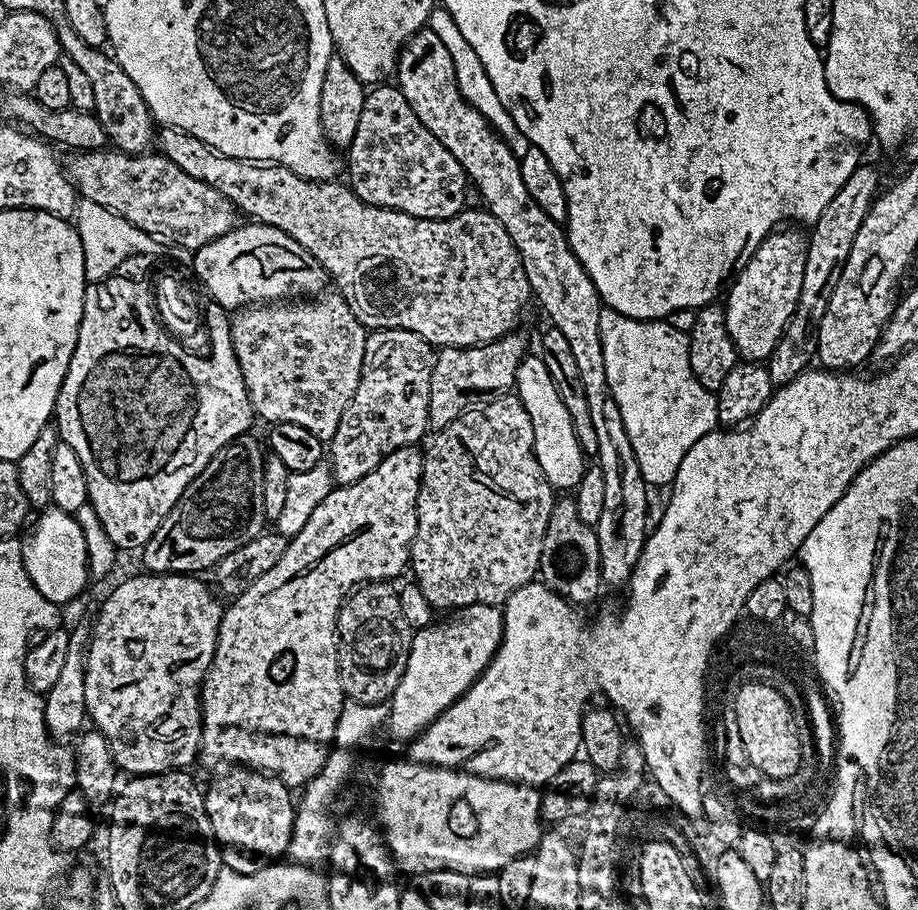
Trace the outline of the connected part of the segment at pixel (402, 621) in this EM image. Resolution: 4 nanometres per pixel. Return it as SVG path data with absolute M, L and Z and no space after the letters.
M369 582L344 598L336 619L336 653L345 697L354 702L383 705L391 701L406 670L414 629L402 614L397 585Z

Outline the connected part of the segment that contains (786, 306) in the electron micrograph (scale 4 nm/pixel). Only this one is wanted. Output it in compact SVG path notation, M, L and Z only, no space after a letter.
M773 231L757 246L750 262L746 262L727 289L728 300L724 304L726 330L734 342L737 357L744 362L767 361L790 322L790 314L794 314L798 290L802 290L808 242L803 231L784 231Z

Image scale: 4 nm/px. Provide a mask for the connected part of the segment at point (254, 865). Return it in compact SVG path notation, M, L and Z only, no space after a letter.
M232 766L227 771L204 792L206 814L210 814L216 843L224 847L223 863L234 871L252 875L259 868L266 867L269 858L280 858L287 853L296 816L294 796L279 776L263 770Z

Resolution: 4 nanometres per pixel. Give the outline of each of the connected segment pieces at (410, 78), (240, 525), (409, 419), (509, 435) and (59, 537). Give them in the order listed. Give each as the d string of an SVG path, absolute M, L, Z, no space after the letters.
M431 26L419 28L418 31L410 37L400 49L399 56L396 57L396 66L394 69L394 80L400 89L400 93L406 98L406 102L410 106L410 110L414 110L414 114L418 114L418 122L422 122L422 126L426 126L426 130L430 130L430 134L434 134L434 138L438 138L438 142L442 142L442 146L446 146L446 150L450 150L450 154L454 154L454 158L458 158L458 162L462 166L462 170L467 174L473 189L477 188L480 191L480 196L484 199L483 207L494 218L498 218L498 222L502 222L502 226L506 230L506 234L510 234L510 242L514 242L514 246L518 250L518 254L522 258L522 266L526 270L526 278L532 287L532 295L535 303L540 303L544 307L544 312L548 315L547 323L553 328L562 330L562 334L566 338L566 342L570 342L570 351L574 354L578 371L582 378L582 386L586 389L586 403L590 409L590 419L594 426L594 431L598 437L598 450L596 451L594 460L595 463L602 470L602 478L608 480L608 489L606 490L606 499L602 505L602 518L598 518L598 522L594 526L596 529L596 537L598 538L598 550L600 551L600 578L605 585L620 584L620 586L627 585L629 578L632 576L634 566L638 562L638 558L644 549L644 542L646 533L650 528L650 520L648 524L648 492L650 492L649 484L642 478L642 470L638 466L638 458L634 454L634 446L630 446L630 434L626 434L626 422L622 422L622 410L618 410L618 402L614 402L614 398L610 394L610 386L606 382L606 362L602 358L602 342L600 341L600 331L598 330L598 318L600 317L600 310L602 301L598 290L594 286L594 282L590 278L590 274L586 274L586 270L582 266L582 262L578 262L578 258L574 254L574 250L568 241L567 231L561 225L554 222L554 218L550 218L545 214L541 208L538 207L538 202L534 202L534 198L530 198L530 194L526 191L526 185L522 183L522 170L520 169L520 157L517 153L512 151L504 139L500 136L499 132L489 124L487 118L482 114L478 114L478 110L474 110L474 106L470 106L470 102L466 102L466 98L462 98L462 94L458 90L458 78L456 77L456 67L454 66L454 58L450 58L450 50L446 50L442 38L438 38L438 34L434 34Z
M252 434L242 435L218 450L145 542L145 569L152 574L200 574L203 568L215 569L222 558L263 533L265 459L265 445L261 441L259 444Z
M381 328L368 332L358 390L354 390L354 398L326 448L337 485L358 482L394 450L419 445L419 440L425 439L433 359L433 345L410 330Z
M500 394L468 408L458 418L454 418L454 422L450 422L450 426L439 429L433 436L436 437L432 441L430 441L431 439L427 441L428 448L423 449L424 469L416 503L416 533L412 539L410 572L416 575L413 576L415 583L419 584L422 594L426 594L426 602L430 602L433 609L455 610L475 604L503 605L508 596L514 594L514 590L533 583L537 579L542 558L542 542L546 534L546 526L550 522L554 503L554 490L550 486L542 466L538 466L538 458L534 450L534 426L530 422L530 414L526 414L526 406L522 406L519 396Z
M49 506L39 513L36 525L28 537L23 537L20 549L22 562L26 566L26 574L34 586L38 586L38 594L50 602L67 606L84 587L90 583L89 556L87 550L87 536L84 535L81 521L71 512L63 512L60 508Z

